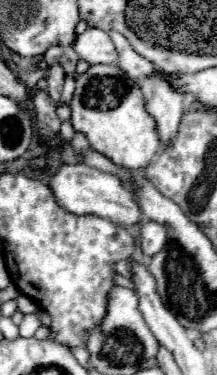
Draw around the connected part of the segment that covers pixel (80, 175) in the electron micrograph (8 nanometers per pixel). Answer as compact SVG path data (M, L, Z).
M62 164L58 170L54 170L48 178L48 188L52 190L56 204L72 214L96 214L100 218L108 218L118 226L134 226L142 220L140 206L136 204L132 196L132 186L124 184L122 180L116 180L116 176L106 172L96 172L94 168L88 168L86 164Z

